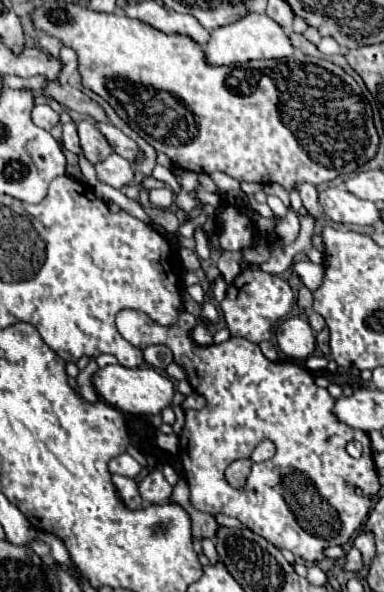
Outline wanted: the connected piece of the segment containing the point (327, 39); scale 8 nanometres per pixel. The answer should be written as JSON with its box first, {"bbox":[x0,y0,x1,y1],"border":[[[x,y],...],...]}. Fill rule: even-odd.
{"bbox":[319,36,343,54],"border":[[[323,36],[321,42],[319,42],[319,50],[323,54],[339,54],[339,52],[343,52],[343,48],[335,42],[333,36]]]}

